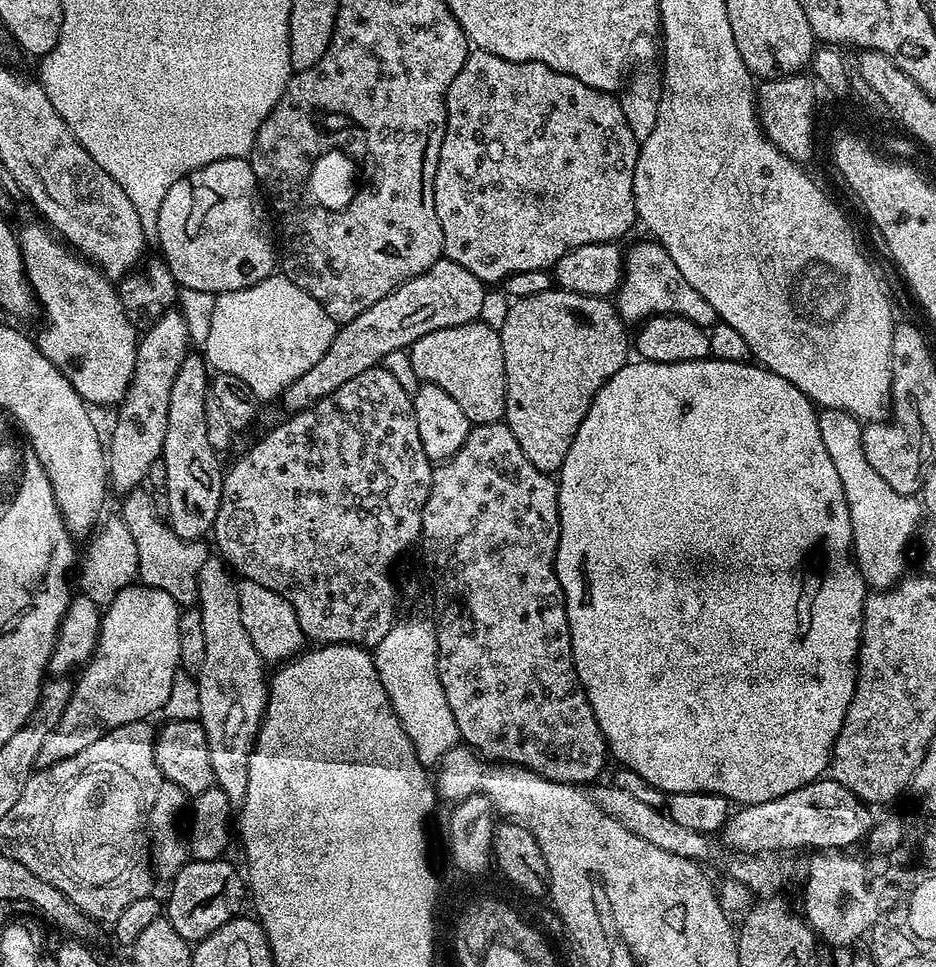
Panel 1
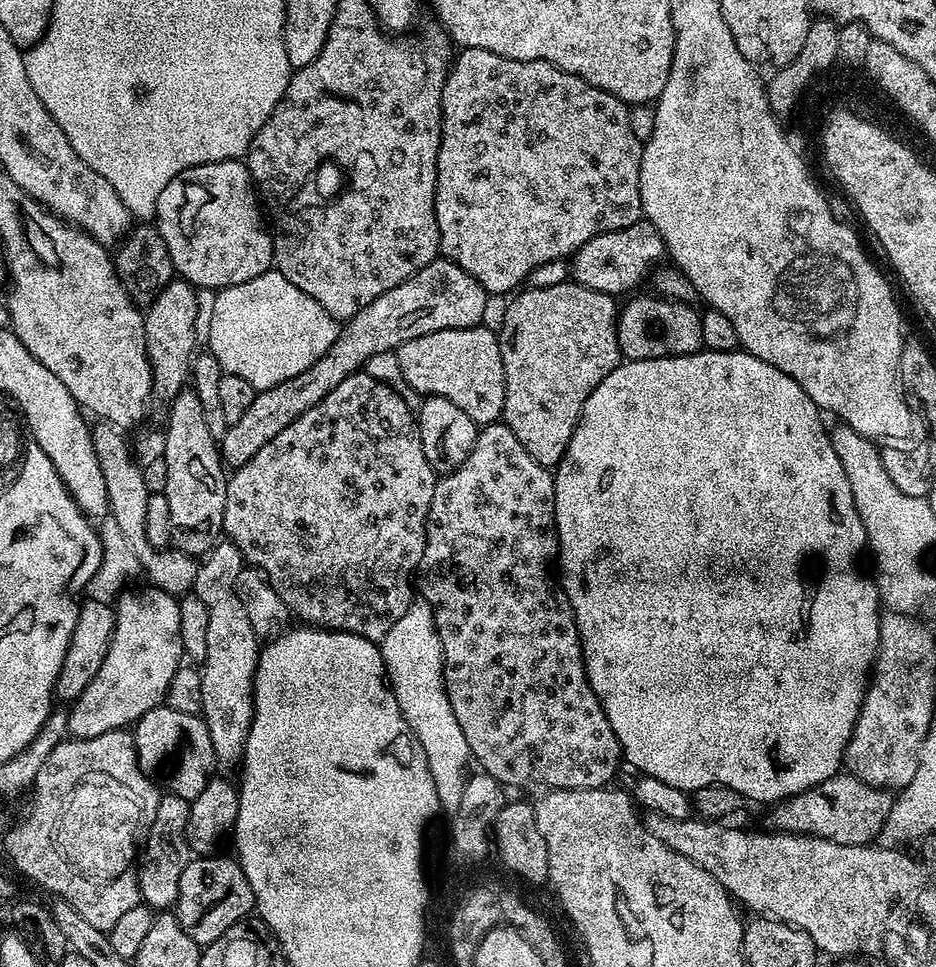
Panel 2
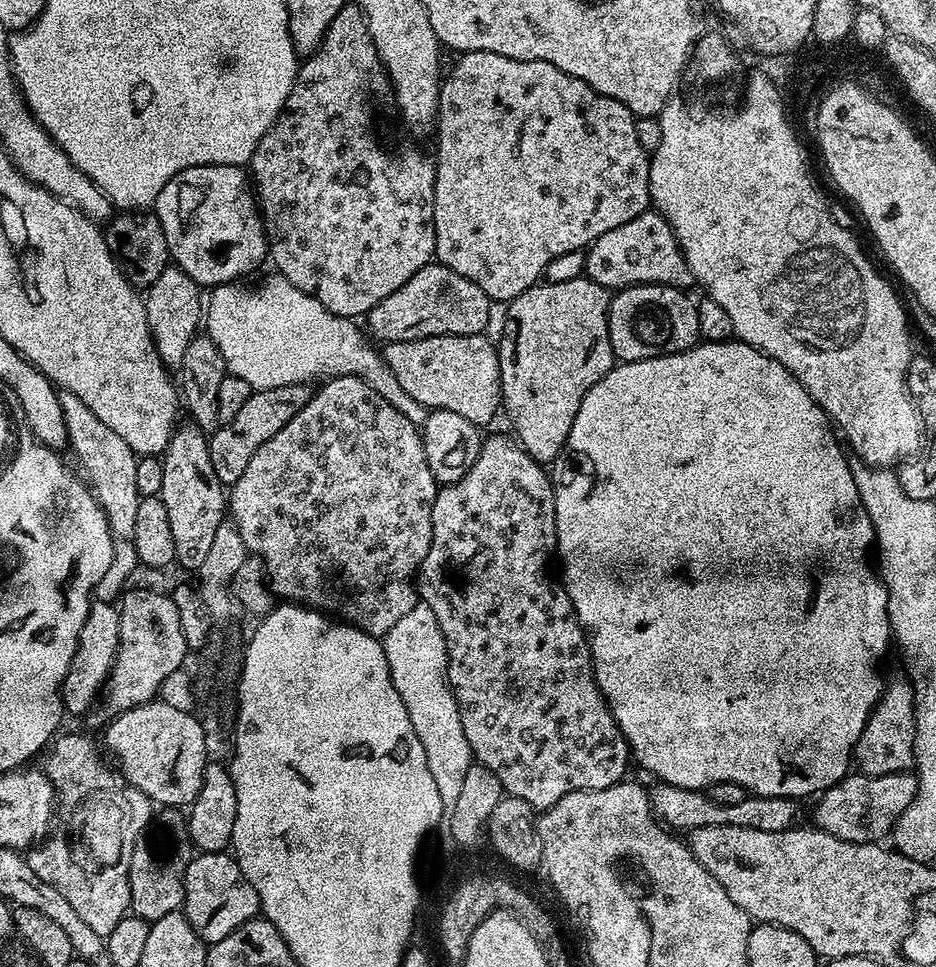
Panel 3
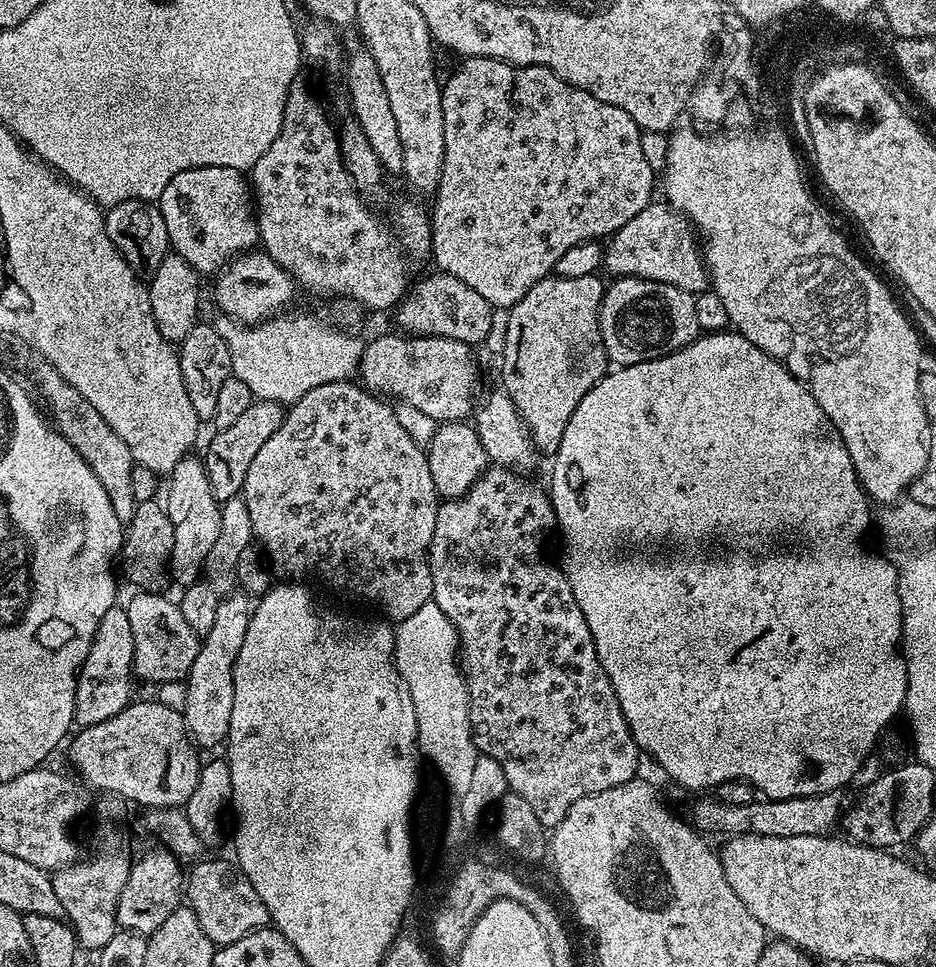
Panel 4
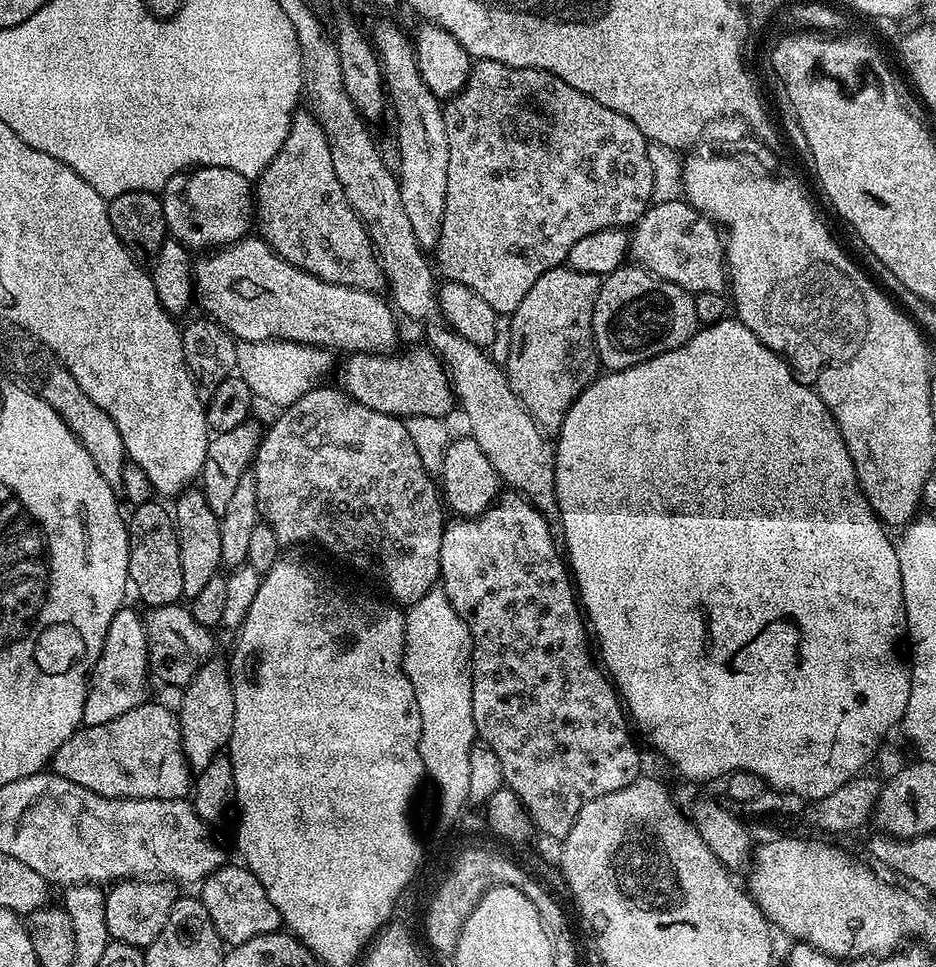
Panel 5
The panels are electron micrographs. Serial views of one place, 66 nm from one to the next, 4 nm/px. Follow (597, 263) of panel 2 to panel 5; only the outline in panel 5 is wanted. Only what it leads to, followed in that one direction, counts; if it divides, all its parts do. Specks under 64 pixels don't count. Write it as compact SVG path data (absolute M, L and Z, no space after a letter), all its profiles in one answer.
M683 198L661 204L653 203L649 206L631 229L628 251L631 263L644 268L647 272L653 272L666 282L674 282L693 294L724 292L729 283L721 229Z

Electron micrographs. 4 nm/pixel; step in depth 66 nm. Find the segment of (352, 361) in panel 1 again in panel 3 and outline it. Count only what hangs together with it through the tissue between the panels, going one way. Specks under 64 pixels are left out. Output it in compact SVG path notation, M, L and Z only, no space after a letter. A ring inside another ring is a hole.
M433 262L418 270L418 274L414 274L406 286L398 286L390 298L382 298L378 306L368 311L367 331L372 331L380 342L389 344L431 336L483 334L491 305L487 294L478 290L470 278L462 278L462 274L454 274L454 270L446 265ZM311 383L277 386L273 389L253 391L242 405L242 410L230 421L221 423L211 433L208 449L212 451L214 470L225 486L231 486L243 476L254 454L264 442L269 442L308 402L314 388Z

